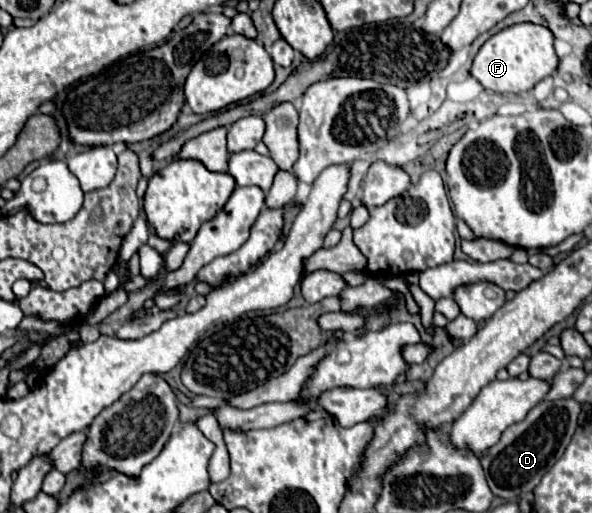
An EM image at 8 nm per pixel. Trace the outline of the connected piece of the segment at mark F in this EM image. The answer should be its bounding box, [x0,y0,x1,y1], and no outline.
[471,24,559,94]

